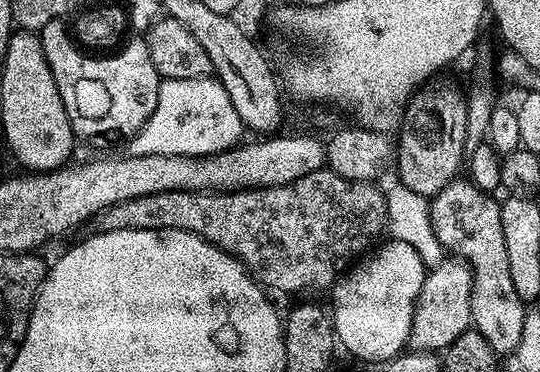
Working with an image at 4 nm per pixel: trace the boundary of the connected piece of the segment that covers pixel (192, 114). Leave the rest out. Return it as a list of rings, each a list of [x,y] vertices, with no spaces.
[[[164,78],[159,84],[157,108],[153,116],[130,139],[131,154],[149,156],[150,154],[215,154],[238,143],[245,134],[241,116],[229,100],[229,92],[220,84],[218,78],[190,78],[173,80]]]

